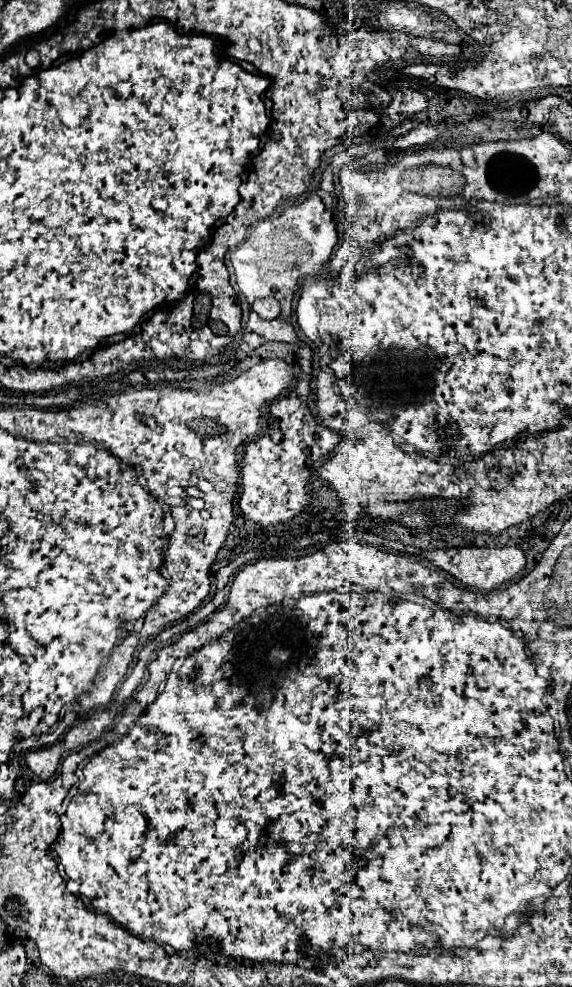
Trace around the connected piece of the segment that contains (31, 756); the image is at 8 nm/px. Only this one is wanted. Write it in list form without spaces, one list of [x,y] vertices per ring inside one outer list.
[[[57,745],[27,751],[25,753],[25,763],[43,781],[51,779],[55,775],[55,771],[57,771]]]

